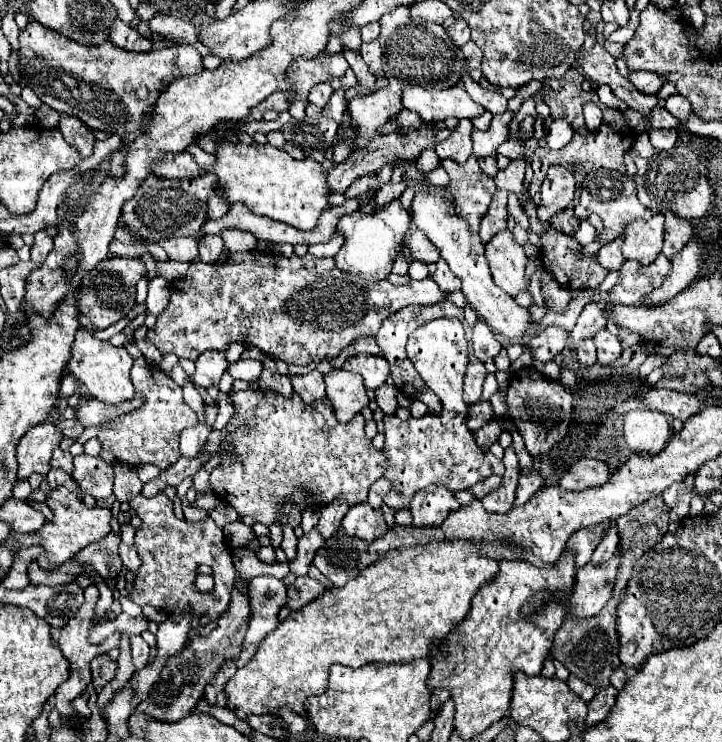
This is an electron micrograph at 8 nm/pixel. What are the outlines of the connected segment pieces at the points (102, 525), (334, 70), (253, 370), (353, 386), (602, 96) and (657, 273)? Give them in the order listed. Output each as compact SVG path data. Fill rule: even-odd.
M67 487L53 489L49 493L49 497L47 497L45 503L55 513L53 523L47 523L45 527L41 527L41 531L37 531L41 535L41 545L45 547L45 553L37 561L45 569L61 567L67 559L71 559L73 555L77 555L87 545L91 545L95 541L101 541L111 531L111 525L109 525L109 521L111 521L111 509L107 509L107 507L87 507Z
M343 51L339 53L321 53L313 59L297 59L297 63L289 69L289 81L295 95L291 97L289 113L295 119L305 117L305 105L307 105L307 93L313 85L331 81L335 77L341 77L349 69L349 63L343 57Z
M239 359L237 363L231 363L227 367L227 371L233 375L233 379L243 379L243 381L259 381L261 373L263 373L263 365L261 361L253 361L253 359Z
M331 369L325 375L327 385L327 399L331 399L335 417L341 423L347 423L363 407L369 405L369 397L365 393L363 377L357 373L349 373L345 369Z
M599 85L597 87L597 95L599 95L599 101L603 105L607 105L607 107L613 107L613 109L619 109L619 111L625 111L627 109L627 103L621 101L619 97L615 97L607 85Z
M663 253L653 263L643 268L635 260L625 261L619 269L620 281L609 293L609 303L611 305L639 303L653 289L661 287L661 283L669 275L669 265L671 261Z

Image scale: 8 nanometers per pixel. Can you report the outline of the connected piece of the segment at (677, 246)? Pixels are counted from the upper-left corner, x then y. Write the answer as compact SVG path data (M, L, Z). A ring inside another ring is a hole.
M665 213L665 215L667 215L667 221L665 221L665 245L663 245L663 253L671 259L687 243L687 239L693 233L693 227L689 225L689 221L673 217L673 213Z

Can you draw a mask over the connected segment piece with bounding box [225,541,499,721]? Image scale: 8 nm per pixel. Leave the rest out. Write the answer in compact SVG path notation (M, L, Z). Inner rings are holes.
M439 541L423 547L403 547L399 551L389 551L383 561L377 561L363 569L355 579L347 581L345 587L327 589L315 601L299 611L293 611L257 645L253 659L237 669L237 673L227 681L227 709L231 709L239 719L247 721L249 715L271 713L279 707L289 707L295 713L305 713L307 697L321 695L327 689L329 667L340 663L351 668L359 668L371 661L383 663L407 663L419 657L427 657L437 639L459 625L471 609L471 599L479 591L479 585L493 579L497 569L497 559L489 559L477 551L477 545L469 541Z

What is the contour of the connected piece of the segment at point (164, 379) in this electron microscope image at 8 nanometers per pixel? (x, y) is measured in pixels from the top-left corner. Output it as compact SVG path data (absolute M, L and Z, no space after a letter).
M143 357L135 359L131 369L131 381L137 391L145 395L145 405L137 411L131 411L127 415L121 415L111 423L111 429L103 429L99 433L101 445L115 455L121 463L129 467L139 467L145 463L157 465L161 469L167 469L177 463L181 457L179 453L179 433L187 427L197 425L195 411L183 401L181 387L173 383L169 375L165 375L159 369L153 369L151 363L147 363Z

